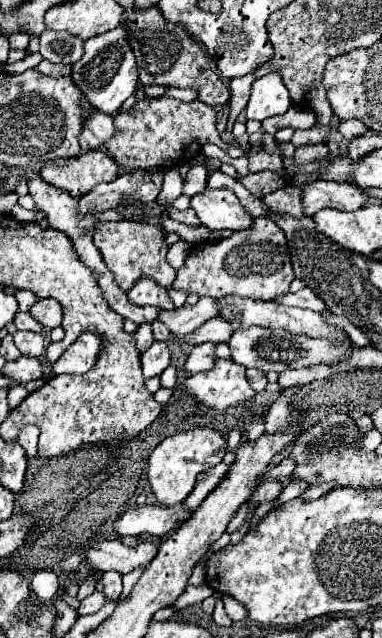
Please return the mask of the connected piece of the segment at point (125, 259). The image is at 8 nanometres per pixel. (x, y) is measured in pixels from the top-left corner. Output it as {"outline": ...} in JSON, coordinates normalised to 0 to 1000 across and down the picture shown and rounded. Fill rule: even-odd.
{"outline":[[[319,345],[319,348],[257,348],[246,382],[267,395],[277,417],[293,423],[304,442],[319,455],[340,455],[346,442],[366,433],[393,433],[419,448],[445,451],[461,436],[461,423],[440,414],[435,395],[440,382],[429,379],[429,364],[414,351],[393,348],[356,348],[356,345]]]}

